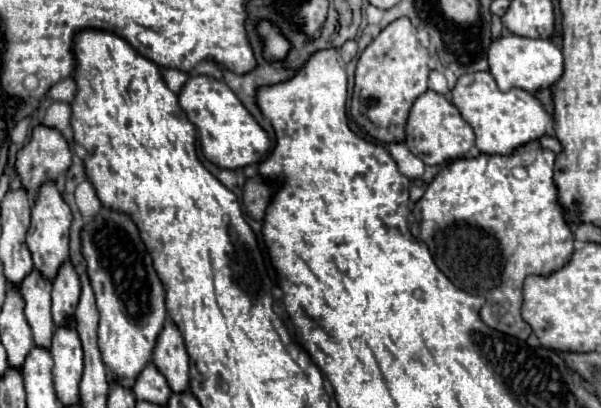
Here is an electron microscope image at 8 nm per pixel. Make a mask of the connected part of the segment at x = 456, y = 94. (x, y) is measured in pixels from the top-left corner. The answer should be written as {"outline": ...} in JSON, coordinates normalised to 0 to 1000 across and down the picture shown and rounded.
{"outline":[[[812,176],[772,181],[752,221],[752,255],[792,324],[792,363],[802,377],[849,382],[862,358],[918,328],[918,284],[885,225],[865,216],[835,225]]]}

